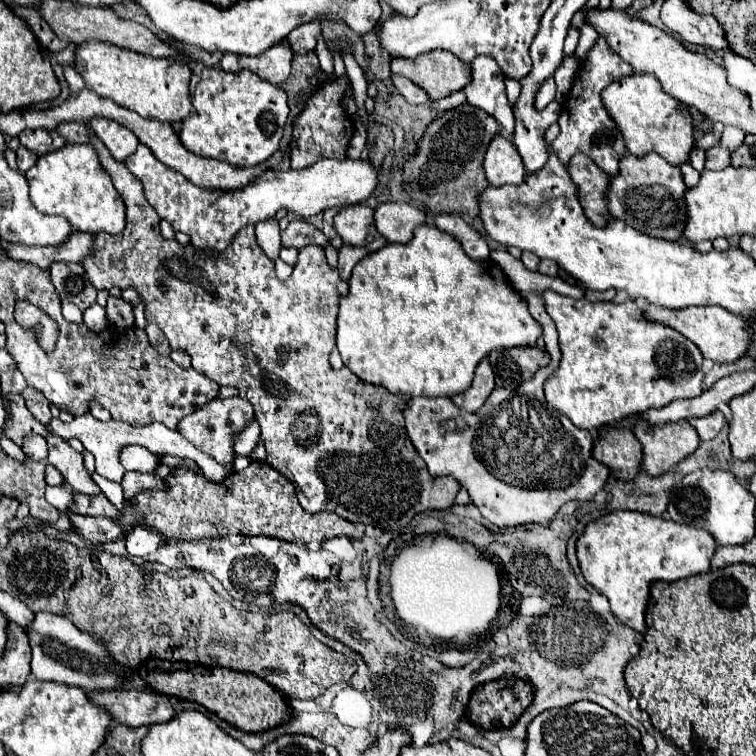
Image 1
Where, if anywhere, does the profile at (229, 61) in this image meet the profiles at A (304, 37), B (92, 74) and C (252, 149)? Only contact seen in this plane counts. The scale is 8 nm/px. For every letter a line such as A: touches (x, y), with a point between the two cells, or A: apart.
A: touches (290, 45)
B: apart
C: touches (252, 72)

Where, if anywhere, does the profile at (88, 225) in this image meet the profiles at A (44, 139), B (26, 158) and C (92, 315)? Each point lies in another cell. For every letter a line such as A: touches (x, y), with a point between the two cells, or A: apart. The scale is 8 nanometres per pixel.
A: touches (52, 151)
B: touches (32, 165)
C: apart

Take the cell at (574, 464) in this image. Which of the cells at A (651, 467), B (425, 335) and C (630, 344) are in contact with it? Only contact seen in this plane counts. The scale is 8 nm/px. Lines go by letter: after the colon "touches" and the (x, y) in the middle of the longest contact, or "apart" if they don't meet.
A: apart
B: touches (430, 397)
C: touches (553, 374)

